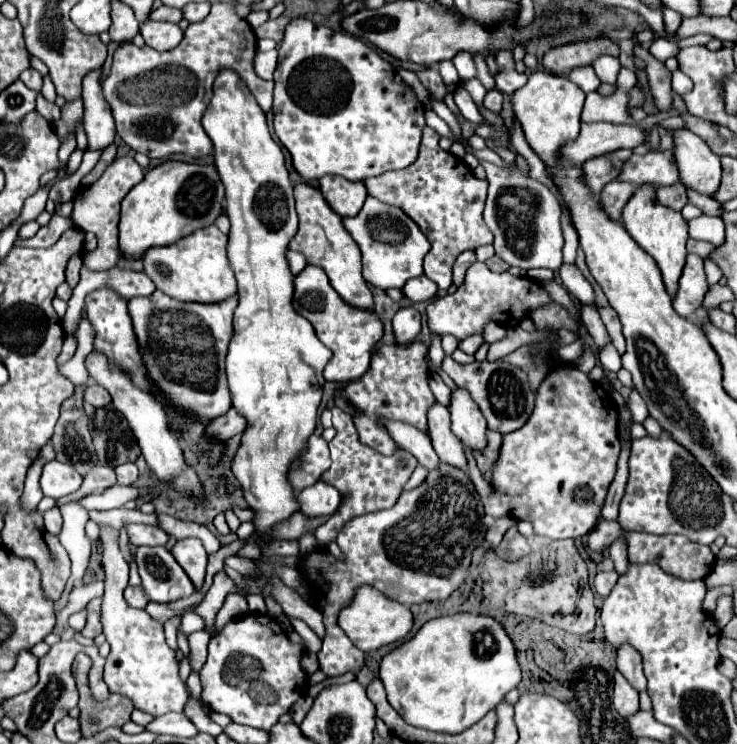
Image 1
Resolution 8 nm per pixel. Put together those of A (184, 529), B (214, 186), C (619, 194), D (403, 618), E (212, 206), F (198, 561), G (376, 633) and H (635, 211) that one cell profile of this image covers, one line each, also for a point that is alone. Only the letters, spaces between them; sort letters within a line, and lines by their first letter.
A
B E
C
D G
F
H

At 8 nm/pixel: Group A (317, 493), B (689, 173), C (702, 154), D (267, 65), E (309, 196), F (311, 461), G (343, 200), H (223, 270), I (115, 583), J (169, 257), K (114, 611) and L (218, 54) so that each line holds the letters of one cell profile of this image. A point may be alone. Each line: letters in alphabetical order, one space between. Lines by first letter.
A
B C
D
E
F
G
H J
I K
L

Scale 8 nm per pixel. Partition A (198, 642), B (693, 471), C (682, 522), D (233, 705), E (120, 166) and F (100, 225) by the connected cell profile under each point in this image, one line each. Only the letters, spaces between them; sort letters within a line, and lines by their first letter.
A
B C
D
E F

